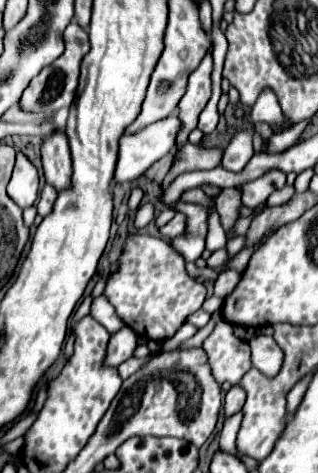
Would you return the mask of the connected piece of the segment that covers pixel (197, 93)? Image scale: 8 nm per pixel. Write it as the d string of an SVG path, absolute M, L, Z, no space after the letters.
M212 48L204 56L200 66L190 74L186 94L182 96L182 100L178 104L178 118L182 122L178 142L188 140L188 134L196 128L198 116L210 98L210 74L213 71Z

